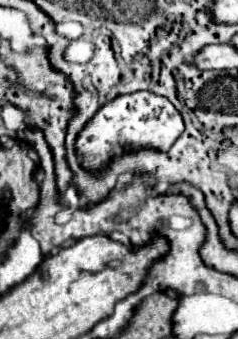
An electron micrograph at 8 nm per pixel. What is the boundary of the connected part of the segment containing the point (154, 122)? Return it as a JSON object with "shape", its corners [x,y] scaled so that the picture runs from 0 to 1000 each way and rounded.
{"shape":[[[576,268],[542,280],[500,280],[483,298],[433,310],[408,327],[408,339],[357,369],[357,381],[324,404],[324,457],[340,463],[357,499],[408,504],[466,475],[475,434],[500,422],[525,440],[643,428],[676,445],[702,445],[761,392],[769,392],[769,339],[735,322],[735,310],[702,286],[626,268]]]}

